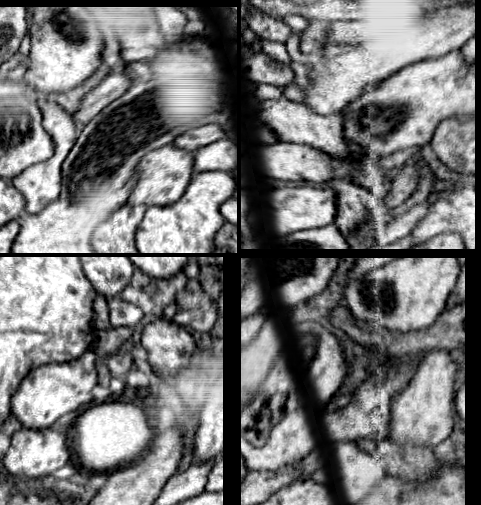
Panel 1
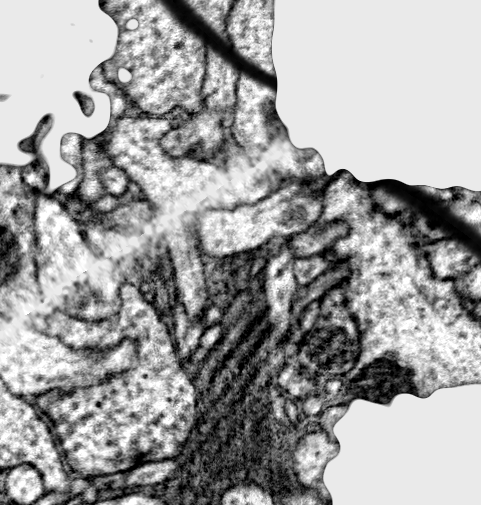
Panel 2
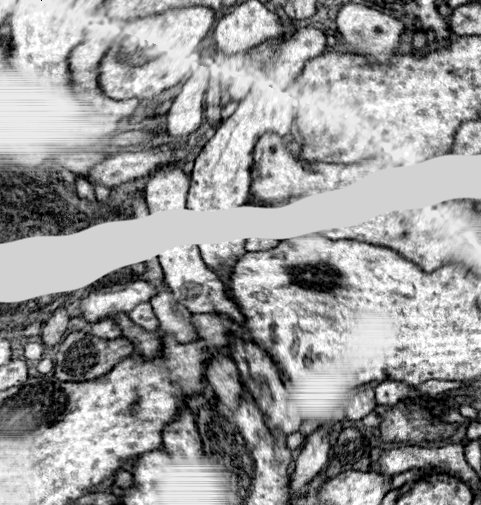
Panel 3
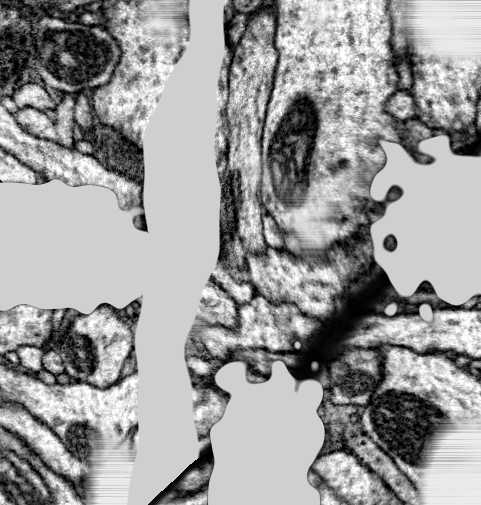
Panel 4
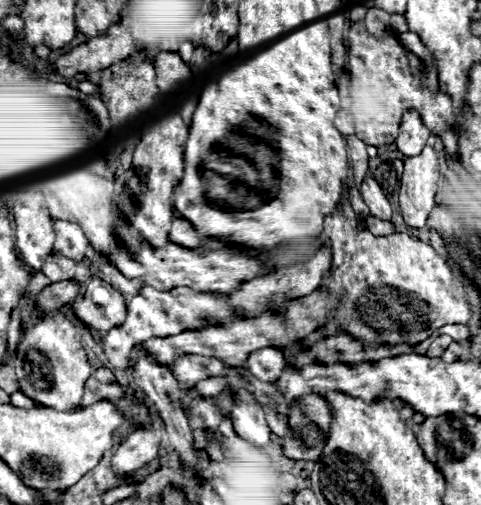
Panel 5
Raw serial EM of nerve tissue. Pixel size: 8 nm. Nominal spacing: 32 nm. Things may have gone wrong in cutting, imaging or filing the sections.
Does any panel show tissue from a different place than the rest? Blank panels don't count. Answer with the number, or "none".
1

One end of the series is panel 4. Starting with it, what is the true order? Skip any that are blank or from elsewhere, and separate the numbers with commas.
4, 5, 3, 2

